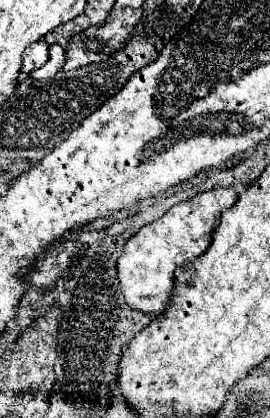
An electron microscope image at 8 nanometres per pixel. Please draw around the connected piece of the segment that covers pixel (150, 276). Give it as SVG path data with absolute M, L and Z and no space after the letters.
M234 187L198 193L196 197L174 205L160 219L144 225L132 239L126 241L124 253L118 259L118 279L132 309L148 315L160 315L162 309L166 309L166 301L170 301L174 289L174 271L208 249L212 233L220 225L222 211L234 207L236 201L238 191Z

